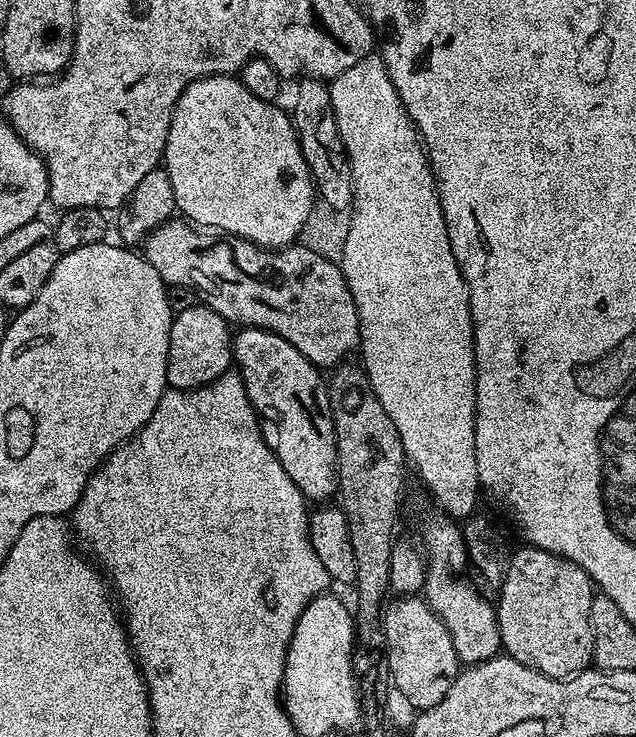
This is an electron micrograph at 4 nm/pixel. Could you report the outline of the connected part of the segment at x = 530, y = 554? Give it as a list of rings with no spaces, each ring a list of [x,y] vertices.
[[[523,546],[511,553],[504,569],[504,579],[498,585],[500,600],[495,601],[496,617],[500,627],[500,643],[503,651],[522,666],[538,670],[555,680],[583,672],[593,663],[592,627],[590,626],[590,602],[594,595],[592,579],[564,556],[555,556],[541,548]]]

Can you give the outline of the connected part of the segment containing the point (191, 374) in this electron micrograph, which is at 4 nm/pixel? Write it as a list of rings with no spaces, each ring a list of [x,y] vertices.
[[[203,302],[190,306],[172,317],[168,347],[168,388],[200,388],[214,382],[233,367],[234,332],[227,320]]]

